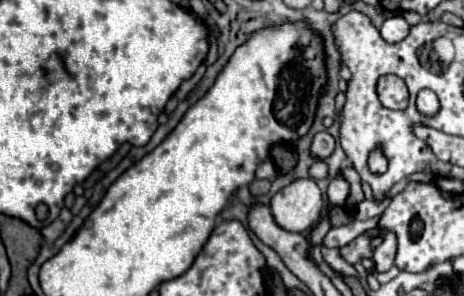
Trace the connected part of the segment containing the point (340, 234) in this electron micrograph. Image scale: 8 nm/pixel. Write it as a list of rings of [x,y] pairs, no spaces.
[[[378,217],[368,219],[368,221],[358,221],[358,219],[354,219],[354,221],[352,221],[352,223],[348,223],[348,225],[332,227],[332,229],[328,231],[328,235],[324,237],[322,245],[324,245],[324,247],[328,247],[328,249],[332,249],[332,247],[342,247],[342,245],[350,243],[352,239],[360,237],[364,231],[368,231],[368,229],[376,227],[376,223],[378,223]]]

